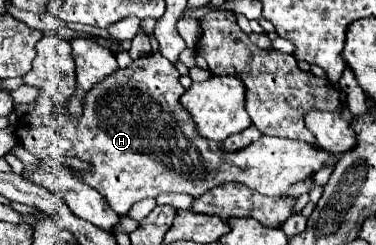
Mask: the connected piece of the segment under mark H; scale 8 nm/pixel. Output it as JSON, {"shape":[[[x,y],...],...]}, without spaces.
{"shape":[[[45,35],[37,41],[35,49],[37,57],[33,61],[33,69],[23,77],[23,83],[39,89],[39,95],[35,99],[33,109],[25,113],[17,123],[19,143],[37,159],[53,159],[57,163],[63,163],[63,159],[67,157],[77,157],[81,161],[87,161],[91,169],[87,173],[75,173],[75,175],[85,185],[99,191],[113,207],[113,211],[119,215],[125,215],[133,207],[133,203],[147,197],[157,197],[161,193],[173,191],[173,193],[187,193],[193,199],[197,199],[207,191],[211,191],[213,187],[233,181],[247,185],[249,189],[255,189],[261,195],[279,197],[295,181],[301,181],[311,173],[317,173],[331,157],[331,153],[315,149],[305,141],[293,141],[285,137],[281,139],[261,135],[257,141],[239,151],[225,151],[223,143],[201,137],[197,133],[193,117],[179,103],[179,97],[185,91],[185,87],[179,83],[179,71],[161,53],[151,53],[147,57],[135,59],[129,67],[117,69],[101,83],[97,83],[83,101],[83,117],[73,121],[65,117],[63,119],[53,117],[53,105],[61,105],[67,97],[71,97],[71,93],[75,93],[75,63],[71,57],[71,45],[59,35]]]}

